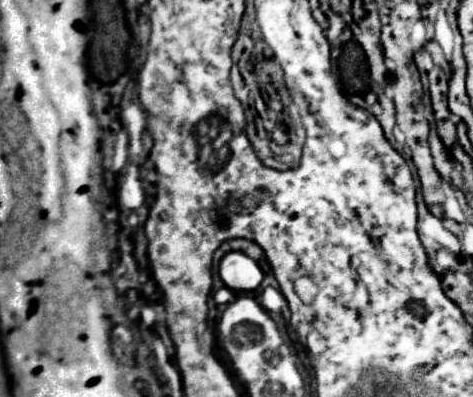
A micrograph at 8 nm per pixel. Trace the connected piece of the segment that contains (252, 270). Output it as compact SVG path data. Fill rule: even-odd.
M227 252L221 258L219 268L221 268L219 276L225 282L225 286L237 292L255 290L264 278L259 264L247 258L243 252Z

